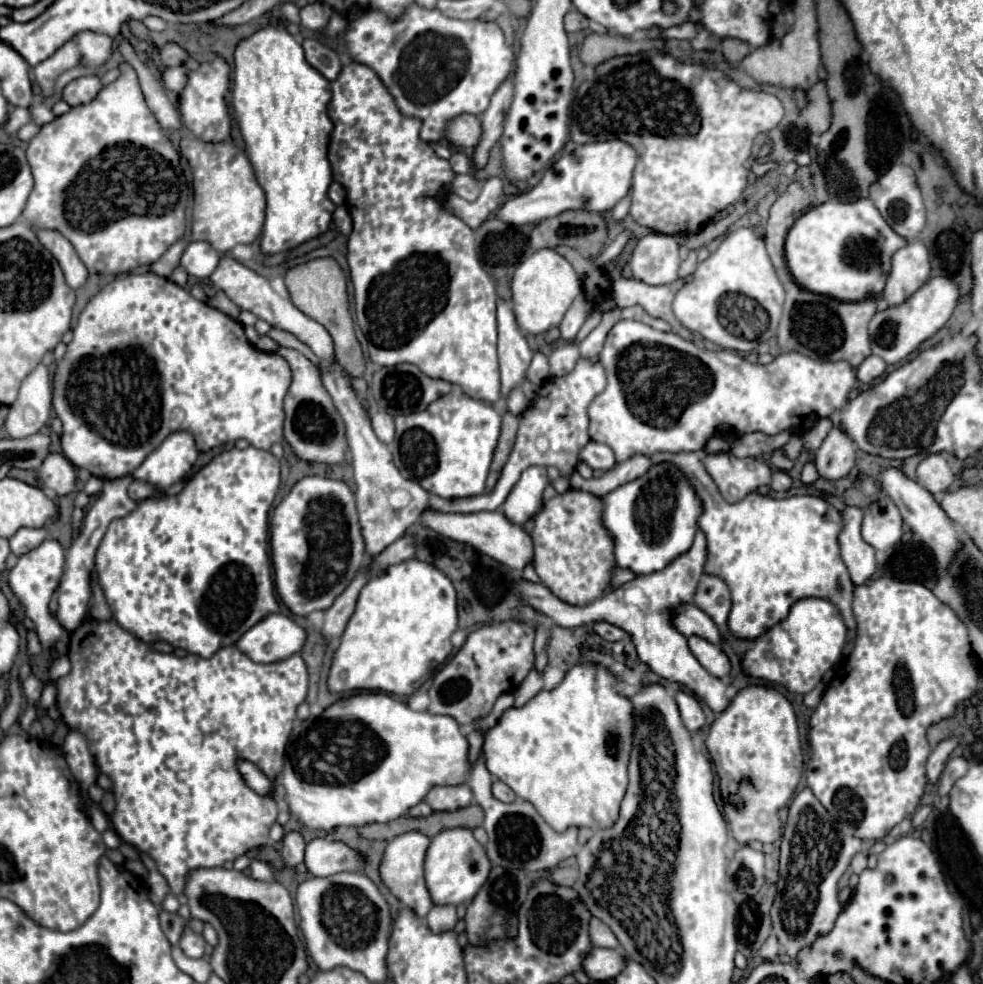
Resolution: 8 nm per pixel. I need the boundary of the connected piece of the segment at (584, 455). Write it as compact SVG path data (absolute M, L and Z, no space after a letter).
M595 441L587 443L587 447L579 453L579 459L583 459L591 469L601 469L601 471L609 471L617 463L611 447Z

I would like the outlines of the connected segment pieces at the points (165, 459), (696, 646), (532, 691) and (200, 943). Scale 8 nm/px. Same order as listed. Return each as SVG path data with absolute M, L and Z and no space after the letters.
M177 431L171 433L153 453L149 453L131 477L151 483L157 489L167 489L191 471L197 455L199 451L195 447L195 439L185 431Z
M689 637L689 649L691 653L697 657L697 661L713 675L713 677L725 677L731 669L727 655L723 653L723 649L715 643L709 643L707 639L701 637Z
M533 669L515 691L515 707L523 707L527 701L531 701L541 691L541 687L543 687L543 677Z
M185 929L185 933L183 933L179 945L181 945L181 949L183 949L183 953L185 953L187 957L191 957L191 959L199 959L199 957L203 957L205 939L203 939L201 935L193 933L191 929Z

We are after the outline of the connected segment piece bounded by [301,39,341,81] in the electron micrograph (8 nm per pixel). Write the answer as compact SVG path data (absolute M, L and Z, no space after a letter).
M305 39L305 41L301 43L301 47L303 47L303 51L305 51L307 63L309 63L313 69L317 69L325 79L331 81L331 79L335 79L335 77L339 75L339 71L341 71L341 61L339 61L339 55L337 55L333 49L321 45L321 43L315 41L315 39Z

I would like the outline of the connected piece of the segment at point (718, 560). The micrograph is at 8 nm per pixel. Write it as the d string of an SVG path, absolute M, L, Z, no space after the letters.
M653 453L653 463L673 463L695 489L703 513L699 515L699 529L707 537L707 561L705 573L721 577L731 591L731 613L729 613L729 631L739 639L757 639L765 631L769 631L775 623L783 621L789 615L789 609L795 601L805 597L817 597L833 603L849 629L855 629L855 617L851 611L853 603L853 581L849 571L839 555L837 535L839 535L839 511L829 505L825 499L814 495L795 495L782 499L767 499L759 493L749 493L745 499L737 503L727 503L719 489L715 487L713 479L707 475L701 457L697 453Z

